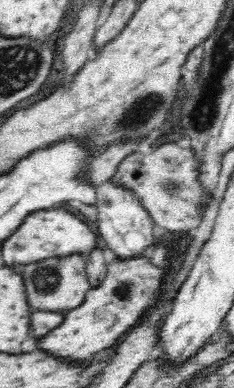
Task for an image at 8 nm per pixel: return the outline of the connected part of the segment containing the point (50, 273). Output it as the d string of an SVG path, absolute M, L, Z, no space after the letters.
M74 254L23 265L22 275L26 281L26 295L28 295L30 309L66 315L71 309L81 306L86 294L92 289L85 270L85 260L82 254Z

